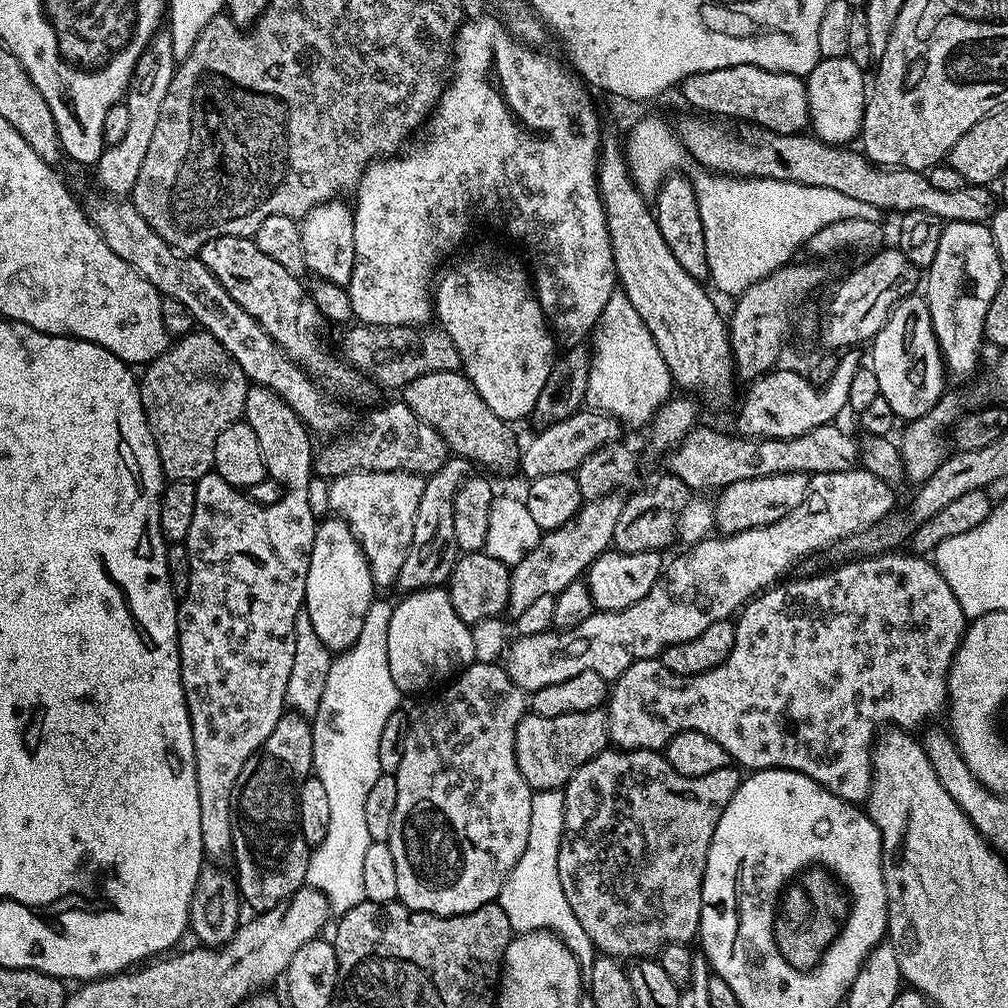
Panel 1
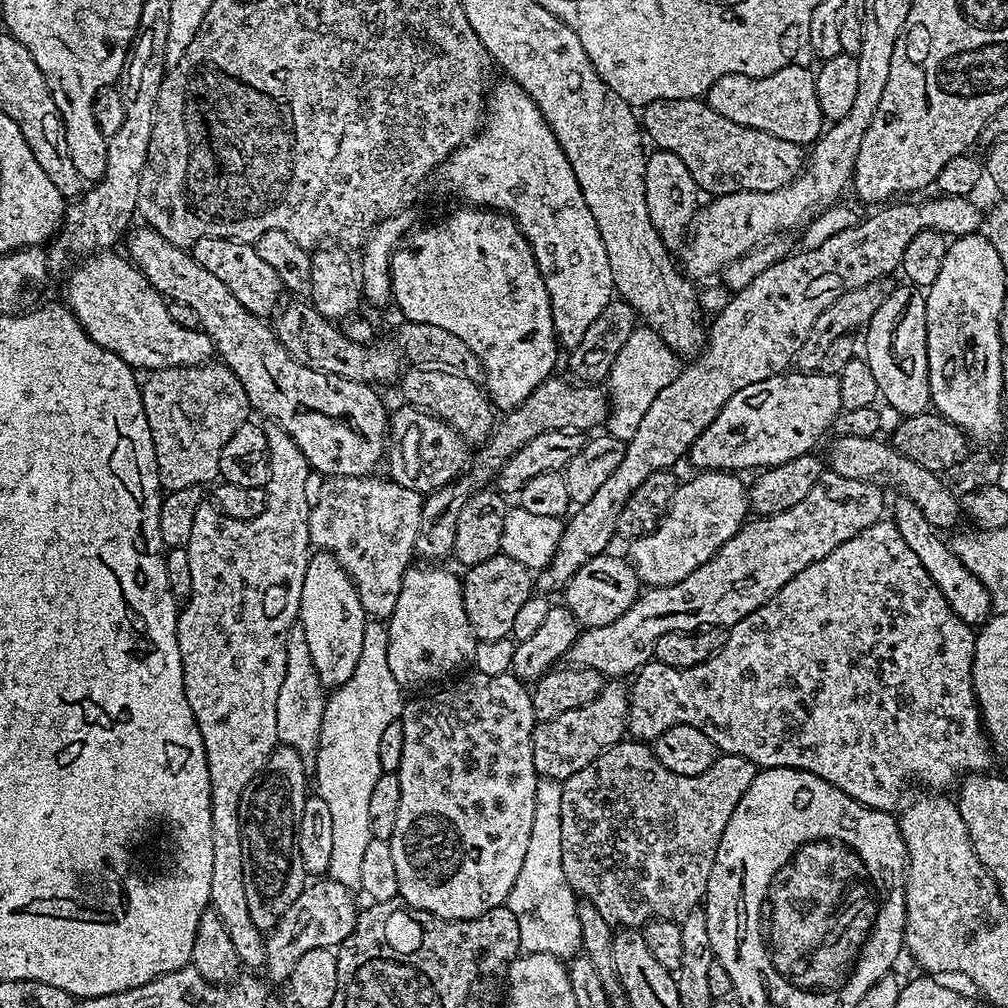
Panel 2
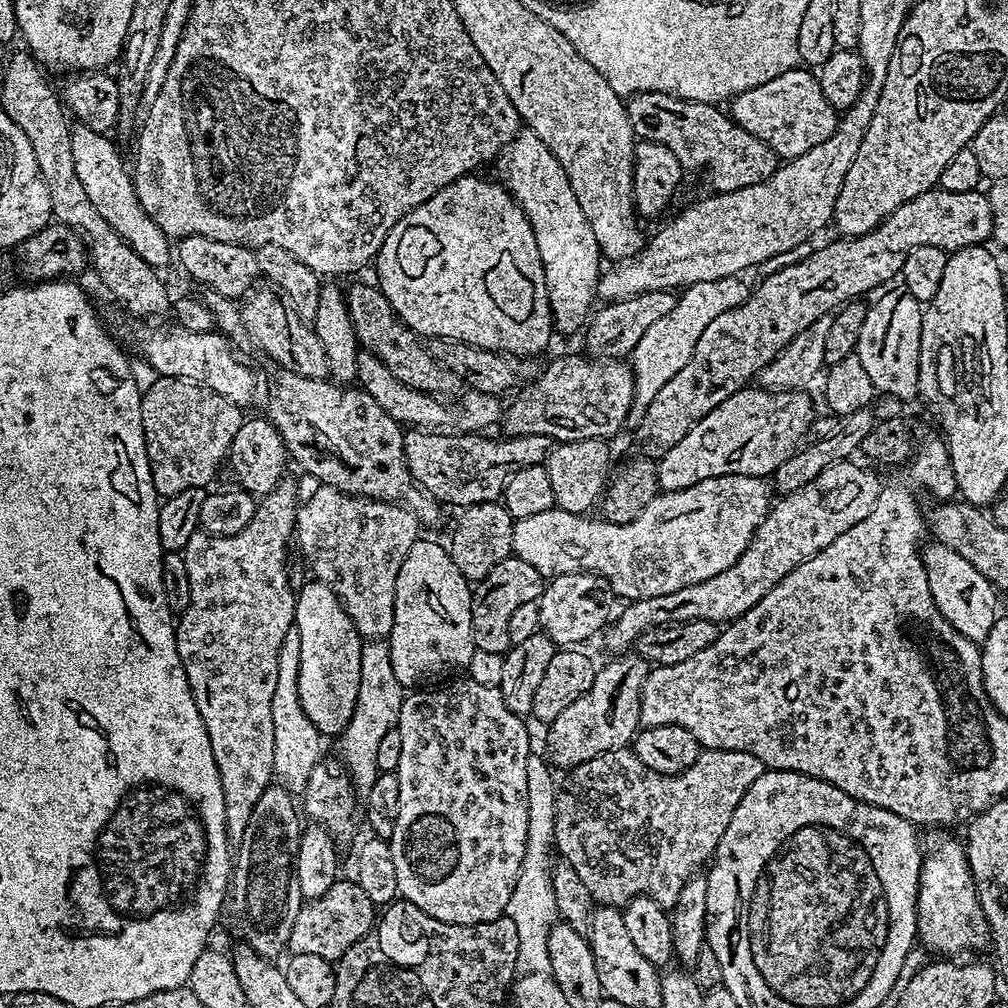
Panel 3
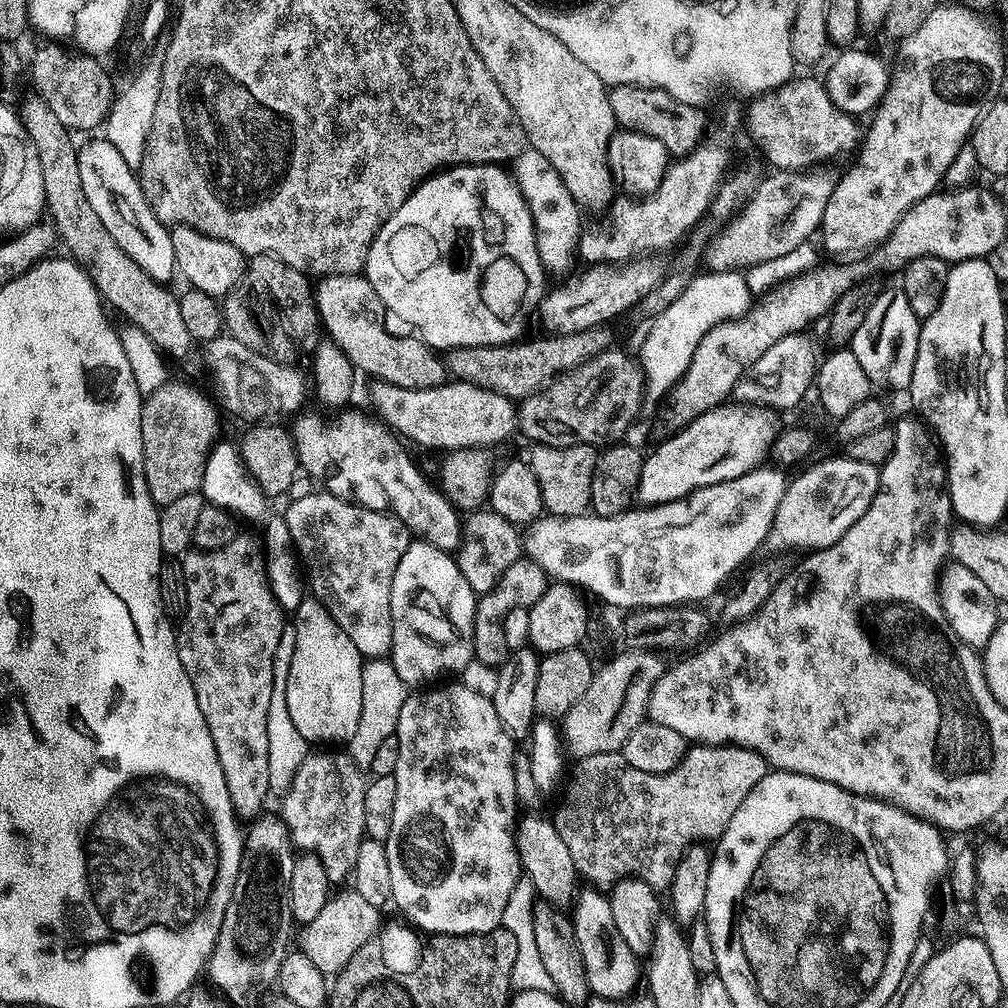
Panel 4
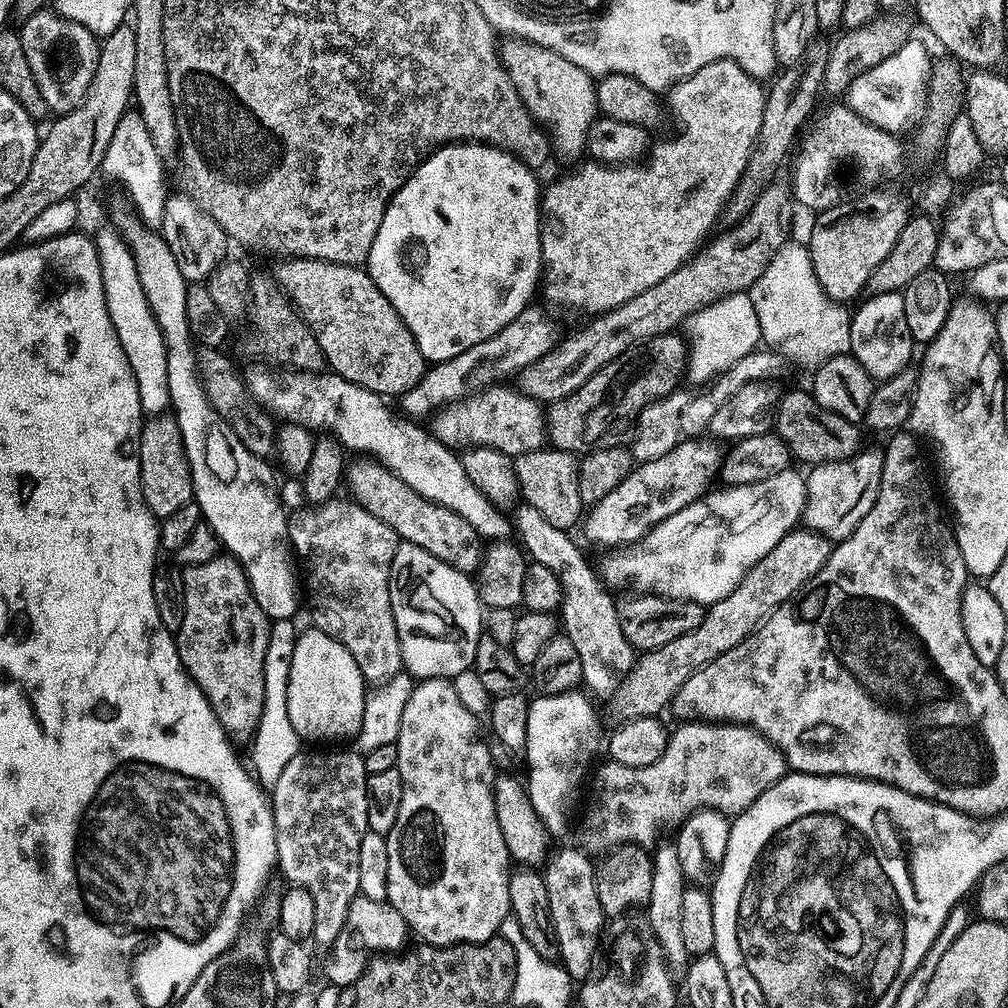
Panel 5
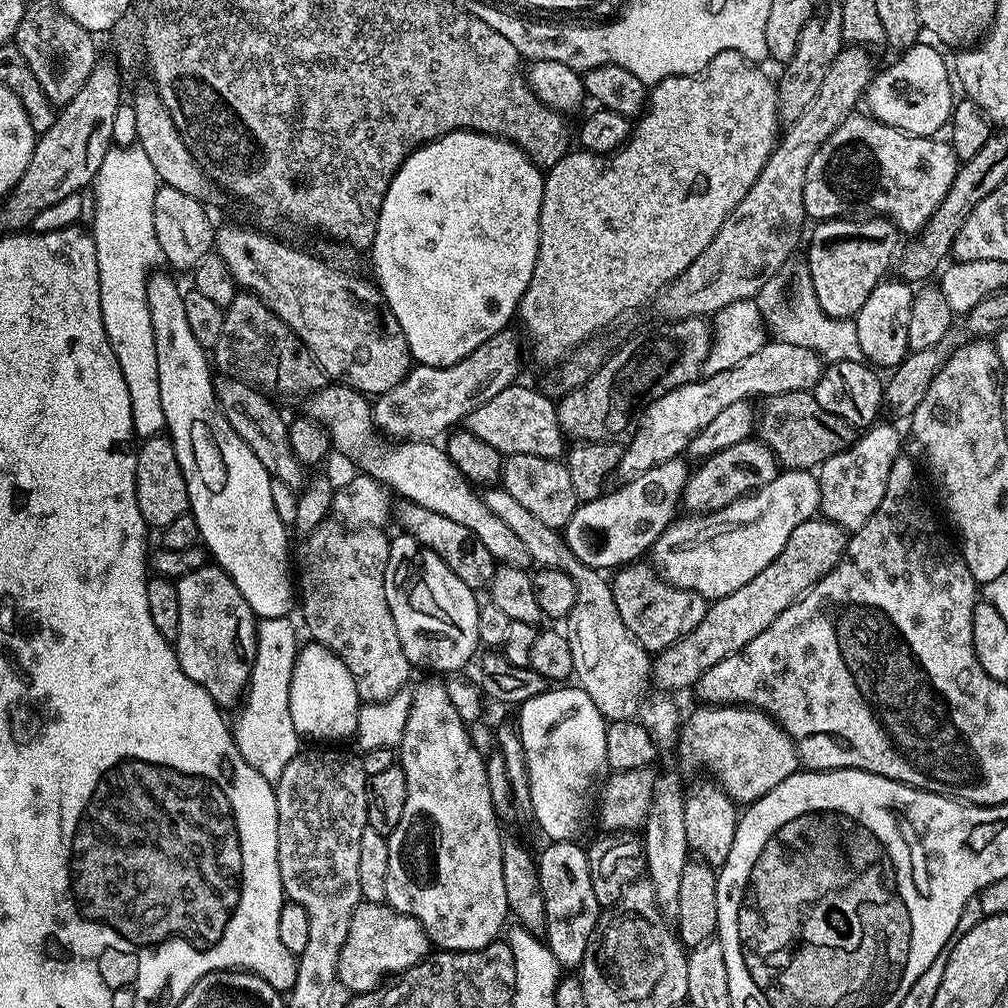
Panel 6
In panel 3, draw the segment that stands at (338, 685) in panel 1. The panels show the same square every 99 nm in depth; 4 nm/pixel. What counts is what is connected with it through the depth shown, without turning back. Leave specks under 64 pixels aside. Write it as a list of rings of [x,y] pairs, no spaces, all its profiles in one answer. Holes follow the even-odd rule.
[[[382,639],[368,640],[364,644],[354,714],[338,737],[338,760],[347,772],[352,787],[364,794],[368,793],[370,786],[374,786],[378,775],[378,742],[382,742],[382,738],[386,738],[386,734],[397,727],[400,707],[406,695],[405,687],[394,676],[388,643],[387,639]]]

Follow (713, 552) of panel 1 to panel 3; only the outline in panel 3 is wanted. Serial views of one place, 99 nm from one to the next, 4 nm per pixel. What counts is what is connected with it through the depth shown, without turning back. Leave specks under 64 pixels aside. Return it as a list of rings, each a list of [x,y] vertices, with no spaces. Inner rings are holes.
[[[845,462],[824,468],[818,474],[818,478],[814,478],[814,482],[802,486],[802,490],[777,499],[777,504],[775,501],[769,507],[768,513],[764,515],[764,521],[758,526],[755,536],[752,537],[742,555],[736,559],[734,566],[722,570],[722,574],[714,574],[714,578],[706,578],[706,582],[698,582],[689,588],[674,590],[674,594],[666,594],[649,600],[631,601],[625,607],[628,609],[621,616],[619,613],[615,617],[614,623],[603,633],[602,639],[610,647],[616,648],[612,650],[628,650],[635,645],[638,637],[648,628],[659,624],[690,622],[691,620],[731,622],[743,616],[744,612],[754,607],[779,580],[786,578],[786,574],[790,574],[790,570],[794,570],[802,562],[814,558],[814,554],[826,550],[826,546],[830,546],[830,542],[834,542],[834,538],[838,538],[838,534],[846,534],[846,530],[850,530],[850,526],[862,522],[862,518],[866,518],[870,514],[870,510],[876,508],[876,499],[882,487],[882,480],[879,480],[871,472],[871,470],[873,471],[871,467],[868,467],[869,469],[859,468],[858,465],[852,463],[856,462]]]

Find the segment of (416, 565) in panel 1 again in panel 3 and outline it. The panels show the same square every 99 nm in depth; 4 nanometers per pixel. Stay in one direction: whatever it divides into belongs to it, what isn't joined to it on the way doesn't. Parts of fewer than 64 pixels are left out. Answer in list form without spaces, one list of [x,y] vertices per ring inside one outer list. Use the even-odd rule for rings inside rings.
[[[560,356],[548,369],[541,371],[531,382],[525,383],[515,393],[512,405],[507,405],[502,416],[502,428],[508,436],[549,436],[554,442],[585,440],[586,438],[612,438],[632,412],[636,400],[636,377],[631,367],[616,358],[592,358],[583,360],[580,356]]]

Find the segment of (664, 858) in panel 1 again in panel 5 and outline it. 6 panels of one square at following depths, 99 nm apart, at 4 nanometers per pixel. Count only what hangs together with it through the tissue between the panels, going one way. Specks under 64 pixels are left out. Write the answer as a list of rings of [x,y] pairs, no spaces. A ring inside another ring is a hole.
[[[688,722],[680,727],[684,728],[669,735],[668,746],[658,762],[635,768],[609,759],[608,764],[591,773],[592,793],[588,796],[588,809],[580,820],[578,841],[585,853],[607,854],[624,844],[639,844],[642,848],[651,849],[660,832],[667,828],[679,829],[689,816],[701,810],[721,812],[723,816],[735,818],[786,774],[786,761],[782,753],[750,726],[713,726],[708,722]]]

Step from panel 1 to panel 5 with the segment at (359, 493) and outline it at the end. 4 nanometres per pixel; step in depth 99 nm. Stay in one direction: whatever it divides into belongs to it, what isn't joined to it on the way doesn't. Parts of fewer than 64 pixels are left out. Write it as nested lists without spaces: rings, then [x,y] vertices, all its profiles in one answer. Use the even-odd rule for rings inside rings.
[[[333,498],[293,511],[288,539],[296,556],[301,552],[352,552],[352,556],[356,556],[356,560],[352,560],[352,568],[356,568],[356,572],[368,580],[368,588],[360,588],[360,592],[352,592],[348,600],[340,600],[340,604],[336,604],[336,612],[324,612],[320,616],[320,624],[324,624],[324,629],[328,628],[326,634],[350,650],[365,681],[383,682],[401,672],[404,667],[402,646],[391,610],[390,590],[384,585],[384,576],[391,578],[398,537],[393,528],[374,518],[374,514],[370,514],[360,504],[348,498],[340,499]],[[340,528],[360,528],[360,536],[352,536],[352,540],[340,540],[340,536],[344,536]]]

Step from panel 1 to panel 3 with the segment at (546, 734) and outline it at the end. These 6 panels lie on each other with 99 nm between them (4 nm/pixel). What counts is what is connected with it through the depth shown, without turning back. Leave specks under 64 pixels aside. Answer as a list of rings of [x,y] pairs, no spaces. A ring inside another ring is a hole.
[[[635,654],[613,656],[616,657],[609,664],[601,663],[597,667],[594,686],[586,694],[582,694],[578,702],[566,706],[566,710],[562,710],[562,714],[558,714],[558,718],[547,725],[546,756],[557,769],[571,770],[582,762],[590,762],[590,758],[598,758],[598,754],[628,748],[641,727],[640,699],[650,665]]]

